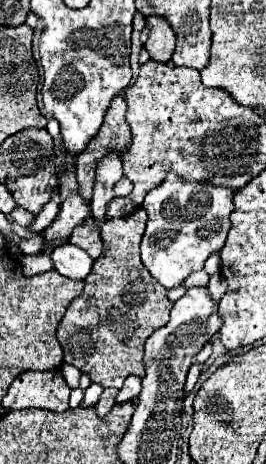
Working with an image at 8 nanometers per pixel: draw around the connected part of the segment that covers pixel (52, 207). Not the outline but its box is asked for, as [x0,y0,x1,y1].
[28,193,62,233]

